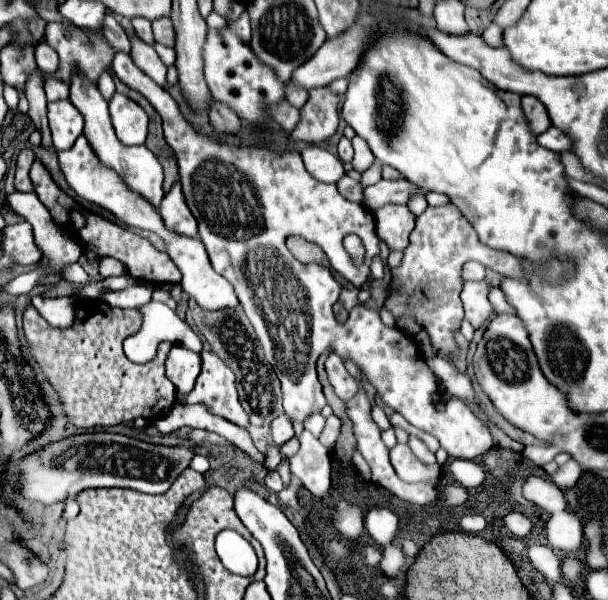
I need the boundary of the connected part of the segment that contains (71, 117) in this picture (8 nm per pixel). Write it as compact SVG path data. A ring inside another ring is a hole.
M69 101L48 103L47 117L57 151L71 149L75 139L83 133L83 117Z

